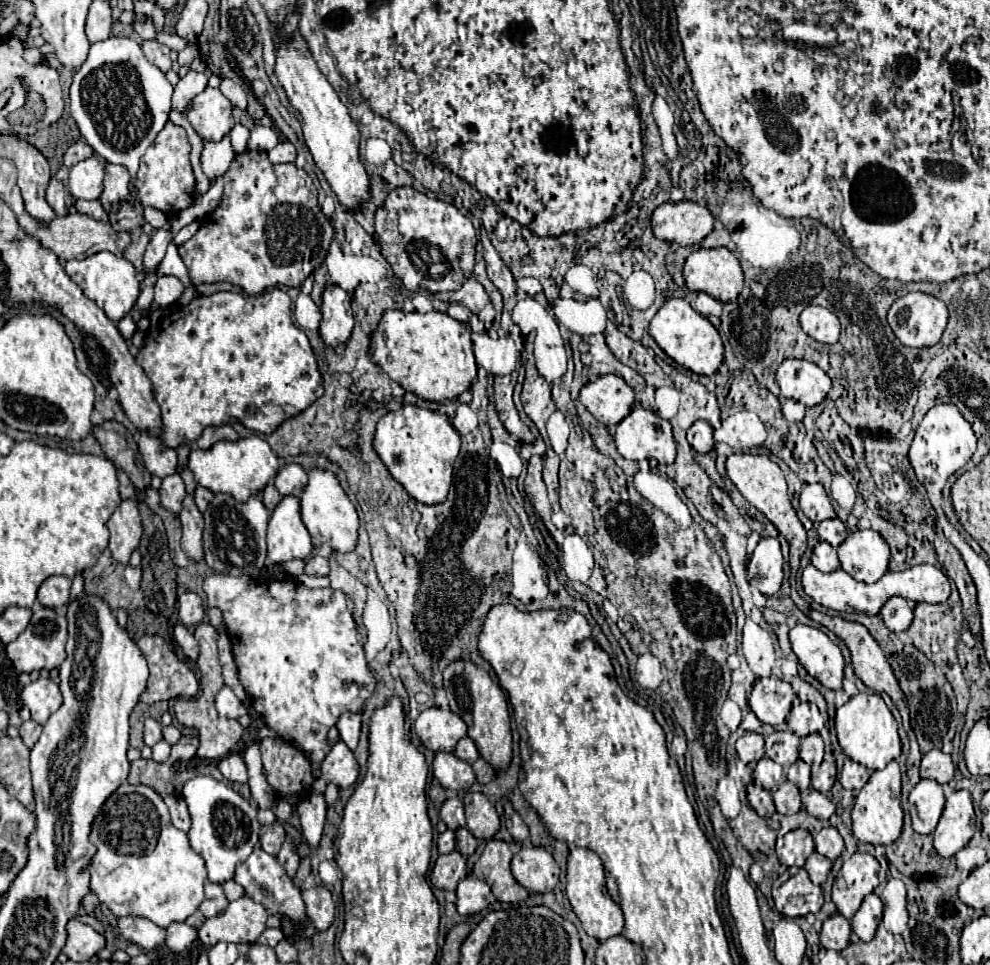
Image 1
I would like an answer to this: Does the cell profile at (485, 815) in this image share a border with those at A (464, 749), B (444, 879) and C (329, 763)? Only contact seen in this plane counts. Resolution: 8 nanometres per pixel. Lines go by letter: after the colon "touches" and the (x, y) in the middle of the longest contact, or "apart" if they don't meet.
A: apart
B: apart
C: apart

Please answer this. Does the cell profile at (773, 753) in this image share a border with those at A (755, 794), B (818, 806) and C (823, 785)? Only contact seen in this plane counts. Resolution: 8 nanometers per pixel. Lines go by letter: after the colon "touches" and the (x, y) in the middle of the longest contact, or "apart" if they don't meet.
A: apart
B: apart
C: apart

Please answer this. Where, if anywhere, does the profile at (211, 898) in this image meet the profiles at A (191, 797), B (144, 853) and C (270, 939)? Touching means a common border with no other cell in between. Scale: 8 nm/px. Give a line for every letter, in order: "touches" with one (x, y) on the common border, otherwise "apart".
A: touches (214, 882)
B: touches (203, 894)
C: apart

